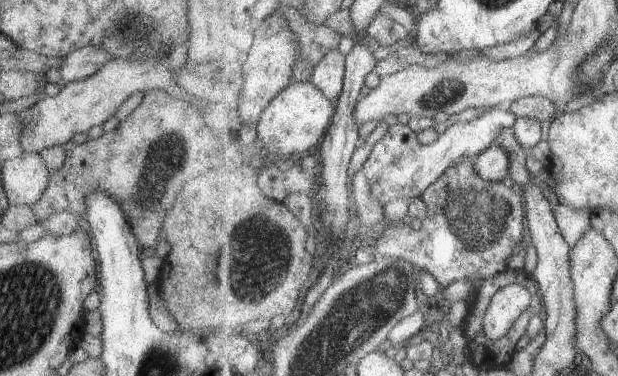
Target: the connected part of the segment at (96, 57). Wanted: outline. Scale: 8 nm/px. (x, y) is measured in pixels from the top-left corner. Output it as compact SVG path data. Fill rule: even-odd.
M85 46L81 50L75 50L73 54L65 54L61 57L61 66L57 68L61 81L67 83L70 81L85 79L94 74L110 60L106 50Z

